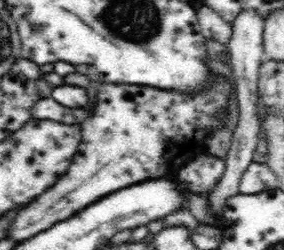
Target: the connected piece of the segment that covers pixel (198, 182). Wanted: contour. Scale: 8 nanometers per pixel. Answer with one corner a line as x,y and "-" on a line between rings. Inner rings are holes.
205,153
196,155
179,169
176,176
189,191
199,195
209,193
221,180
223,172
225,159

